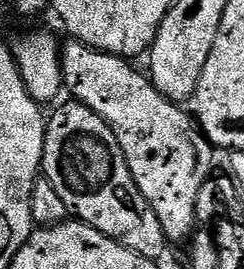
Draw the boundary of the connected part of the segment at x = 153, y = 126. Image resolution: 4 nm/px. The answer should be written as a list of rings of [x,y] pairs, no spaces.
[[[68,41],[62,47],[63,85],[66,93],[74,101],[88,106],[109,128],[113,128],[113,136],[117,136],[117,144],[121,144],[121,152],[125,156],[125,164],[129,164],[129,172],[133,172],[133,180],[137,188],[141,188],[141,196],[157,212],[157,220],[161,220],[161,228],[165,232],[168,243],[186,243],[196,233],[197,219],[195,209],[199,198],[205,193],[203,186],[211,174],[211,165],[215,162],[216,151],[213,149],[203,131],[199,129],[194,117],[187,114],[182,105],[171,102],[152,84],[150,77],[139,70],[134,70],[132,63],[115,54],[106,54],[86,46],[84,42]]]

